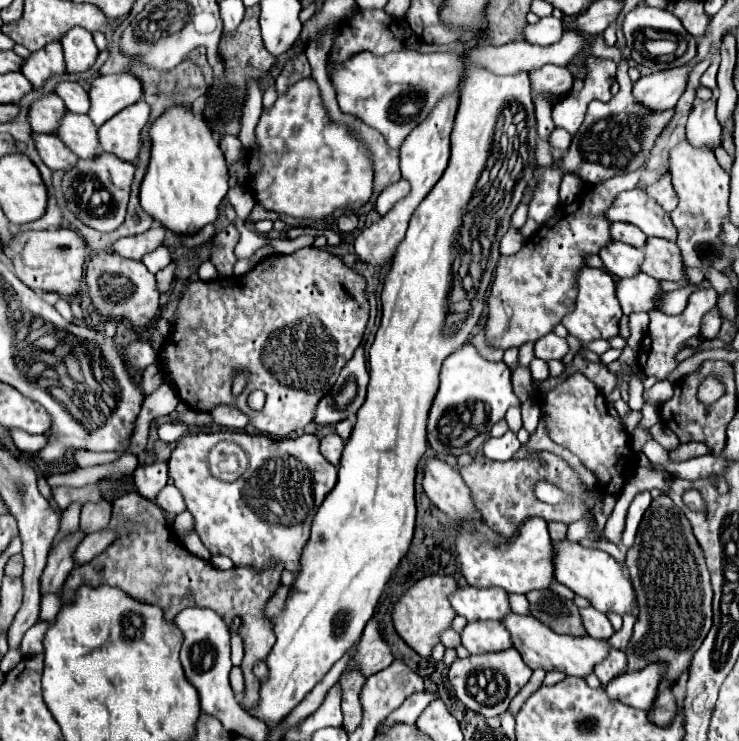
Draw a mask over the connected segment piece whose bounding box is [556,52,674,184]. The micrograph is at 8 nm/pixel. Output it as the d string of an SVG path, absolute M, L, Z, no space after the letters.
M624 52L618 62L618 84L620 84L620 92L610 102L590 102L584 128L580 128L574 134L570 148L556 162L562 174L574 174L582 182L598 184L612 176L632 172L642 166L644 158L654 146L654 140L658 138L662 128L670 122L674 110L654 114L654 112L640 108L640 104L634 102L632 80L628 78L628 56Z

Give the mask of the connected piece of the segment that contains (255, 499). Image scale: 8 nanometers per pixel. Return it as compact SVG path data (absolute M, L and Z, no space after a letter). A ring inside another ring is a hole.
M188 432L178 440L178 446L170 454L168 474L182 492L186 510L194 516L194 530L214 556L224 554L234 566L254 566L258 570L282 560L286 570L298 572L300 554L310 538L316 510L334 488L338 476L336 466L320 454L318 446L320 440L312 434L300 438L272 438L240 432ZM226 438L242 446L250 460L248 470L230 484L214 478L208 468L210 448Z

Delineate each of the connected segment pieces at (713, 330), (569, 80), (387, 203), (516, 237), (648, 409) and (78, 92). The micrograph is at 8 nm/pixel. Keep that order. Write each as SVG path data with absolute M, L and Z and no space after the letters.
M714 308L712 312L708 312L706 314L706 318L702 320L702 336L704 338L708 338L708 340L712 340L712 338L716 338L718 336L718 332L720 332L720 314L718 314L718 308Z
M546 64L540 70L530 74L532 90L534 92L552 92L556 96L570 92L573 87L573 77L568 68L560 68L554 64Z
M402 178L398 180L396 184L390 184L388 188L384 188L380 194L378 194L378 200L376 200L376 210L380 216L384 216L400 198L404 198L406 194L410 192L410 184Z
M510 228L500 240L500 254L514 254L524 246L524 238L516 228Z
M646 404L646 406L642 408L642 420L640 420L640 424L644 424L646 428L650 428L650 426L654 426L658 420L660 420L660 416L658 416L658 408Z
M60 82L56 86L56 94L64 100L66 108L76 114L86 114L88 112L88 92L78 84L78 82Z

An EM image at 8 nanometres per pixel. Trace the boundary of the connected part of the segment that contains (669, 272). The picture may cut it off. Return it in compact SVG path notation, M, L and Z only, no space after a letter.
M648 238L640 270L656 280L680 280L684 276L684 264L678 246L670 240Z

